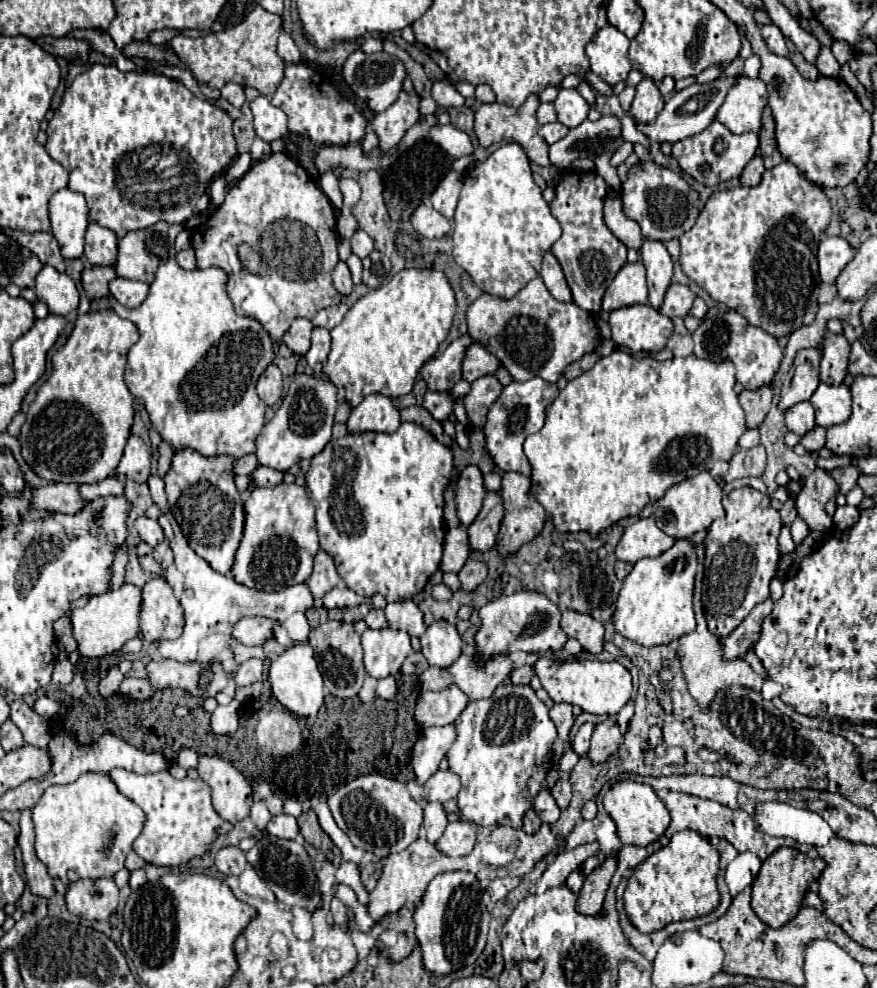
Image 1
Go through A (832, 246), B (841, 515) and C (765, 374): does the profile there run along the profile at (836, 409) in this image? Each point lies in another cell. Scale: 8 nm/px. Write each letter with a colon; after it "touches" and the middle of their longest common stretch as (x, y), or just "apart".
A: apart
B: apart
C: apart

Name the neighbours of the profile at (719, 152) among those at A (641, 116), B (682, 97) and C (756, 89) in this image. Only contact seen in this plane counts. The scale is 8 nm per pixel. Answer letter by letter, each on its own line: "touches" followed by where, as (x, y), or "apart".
A: apart
B: touches (695, 134)
C: touches (734, 132)

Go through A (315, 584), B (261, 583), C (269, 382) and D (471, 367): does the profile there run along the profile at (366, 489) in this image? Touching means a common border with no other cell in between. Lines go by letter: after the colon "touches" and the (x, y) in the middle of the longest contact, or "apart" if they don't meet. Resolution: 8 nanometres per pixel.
A: touches (333, 564)
B: touches (314, 515)
C: apart
D: apart

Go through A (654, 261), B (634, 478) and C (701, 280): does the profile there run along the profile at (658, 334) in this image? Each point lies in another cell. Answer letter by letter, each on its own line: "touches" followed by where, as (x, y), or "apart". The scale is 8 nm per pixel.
A: touches (653, 307)
B: touches (636, 353)
C: apart

